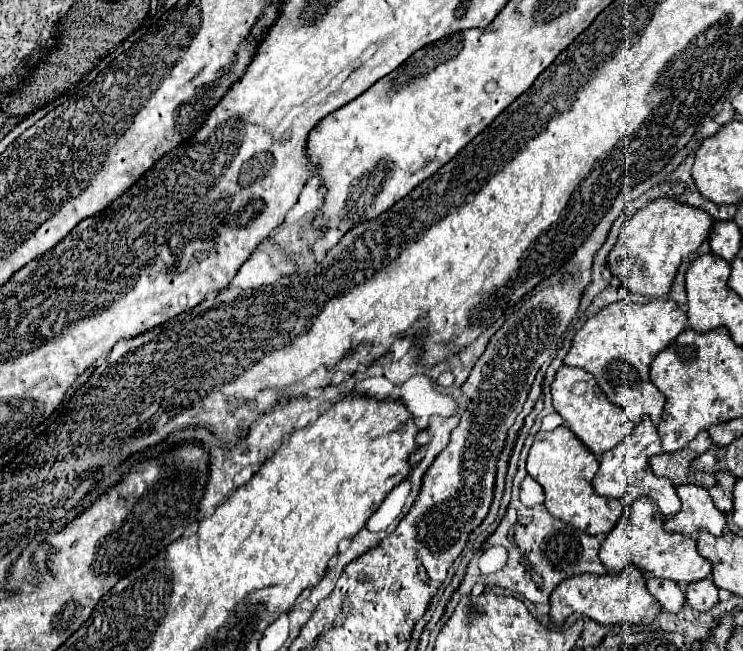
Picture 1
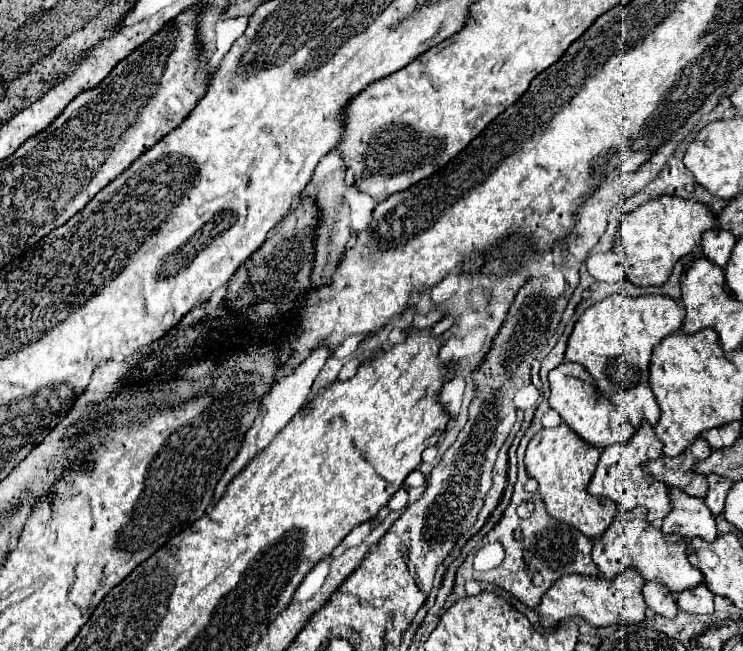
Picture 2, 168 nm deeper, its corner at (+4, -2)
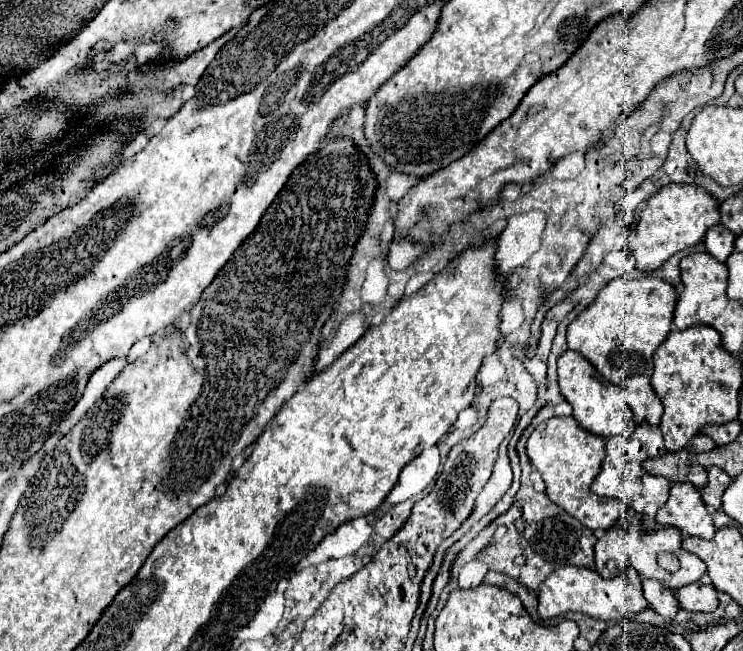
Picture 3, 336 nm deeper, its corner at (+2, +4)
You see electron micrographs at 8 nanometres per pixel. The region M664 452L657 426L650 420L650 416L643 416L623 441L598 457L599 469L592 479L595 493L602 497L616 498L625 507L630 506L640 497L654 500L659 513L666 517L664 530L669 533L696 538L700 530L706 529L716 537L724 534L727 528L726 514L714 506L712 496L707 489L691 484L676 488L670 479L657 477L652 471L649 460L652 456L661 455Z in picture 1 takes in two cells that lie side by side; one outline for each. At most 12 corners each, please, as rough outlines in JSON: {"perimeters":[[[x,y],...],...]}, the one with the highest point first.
{"perimeters":[[[643,416],[598,457],[595,493],[625,507],[654,500],[663,516],[679,512],[670,479],[652,456],[664,453],[657,426]],[[680,485],[681,508],[664,530],[696,538],[726,532],[726,514],[707,489]]]}

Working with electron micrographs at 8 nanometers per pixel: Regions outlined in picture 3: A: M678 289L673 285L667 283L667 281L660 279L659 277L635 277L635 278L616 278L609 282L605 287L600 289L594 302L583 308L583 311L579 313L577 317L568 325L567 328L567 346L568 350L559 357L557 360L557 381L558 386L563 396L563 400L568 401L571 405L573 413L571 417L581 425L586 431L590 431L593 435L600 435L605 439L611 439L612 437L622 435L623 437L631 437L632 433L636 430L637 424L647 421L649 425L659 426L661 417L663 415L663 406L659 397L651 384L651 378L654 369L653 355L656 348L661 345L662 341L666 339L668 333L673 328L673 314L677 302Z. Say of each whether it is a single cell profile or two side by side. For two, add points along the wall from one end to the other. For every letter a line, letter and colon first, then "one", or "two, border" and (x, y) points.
A: two, border (568, 350), (579, 352), (602, 377), (622, 389), (632, 411), (632, 418), (637, 423)

